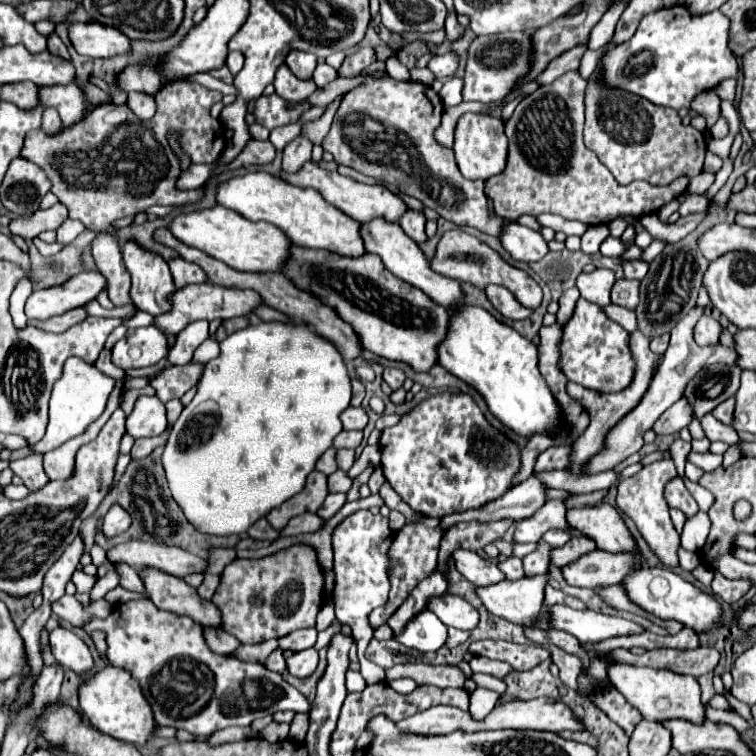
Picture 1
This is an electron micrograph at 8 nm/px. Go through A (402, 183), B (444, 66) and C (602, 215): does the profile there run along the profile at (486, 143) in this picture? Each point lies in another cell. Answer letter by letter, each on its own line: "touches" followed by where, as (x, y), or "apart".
A: touches (459, 169)
B: apart
C: touches (506, 153)

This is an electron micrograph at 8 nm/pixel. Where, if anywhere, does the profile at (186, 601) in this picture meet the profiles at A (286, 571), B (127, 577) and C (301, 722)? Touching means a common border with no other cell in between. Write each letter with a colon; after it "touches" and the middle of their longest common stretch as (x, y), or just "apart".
A: touches (219, 612)
B: touches (142, 581)
C: apart

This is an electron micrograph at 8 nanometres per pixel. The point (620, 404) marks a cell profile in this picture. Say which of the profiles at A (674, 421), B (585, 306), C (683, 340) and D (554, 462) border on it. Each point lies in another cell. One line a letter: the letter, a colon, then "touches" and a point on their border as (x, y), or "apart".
A: apart
B: touches (622, 388)
C: touches (623, 417)
D: touches (568, 456)

